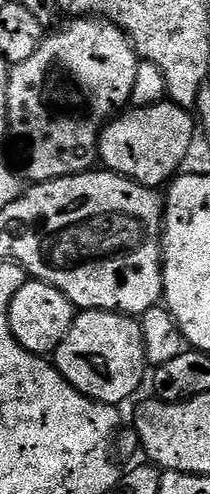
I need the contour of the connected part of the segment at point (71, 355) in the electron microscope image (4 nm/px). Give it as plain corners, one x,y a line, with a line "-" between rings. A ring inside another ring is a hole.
82,311
75,314
74,323
54,352
52,362
89,399
122,405
141,389
142,378
148,375
142,324
137,318
116,311

